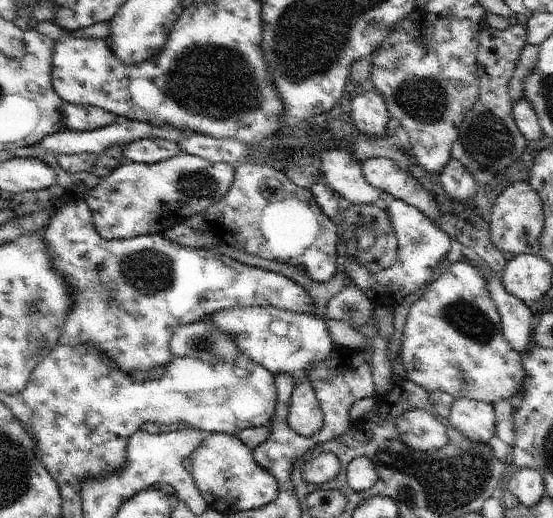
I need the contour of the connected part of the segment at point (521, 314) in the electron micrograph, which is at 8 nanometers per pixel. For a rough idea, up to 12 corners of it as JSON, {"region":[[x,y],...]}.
{"region":[[501,273],[488,280],[503,336],[527,352],[532,310],[503,288]]}

